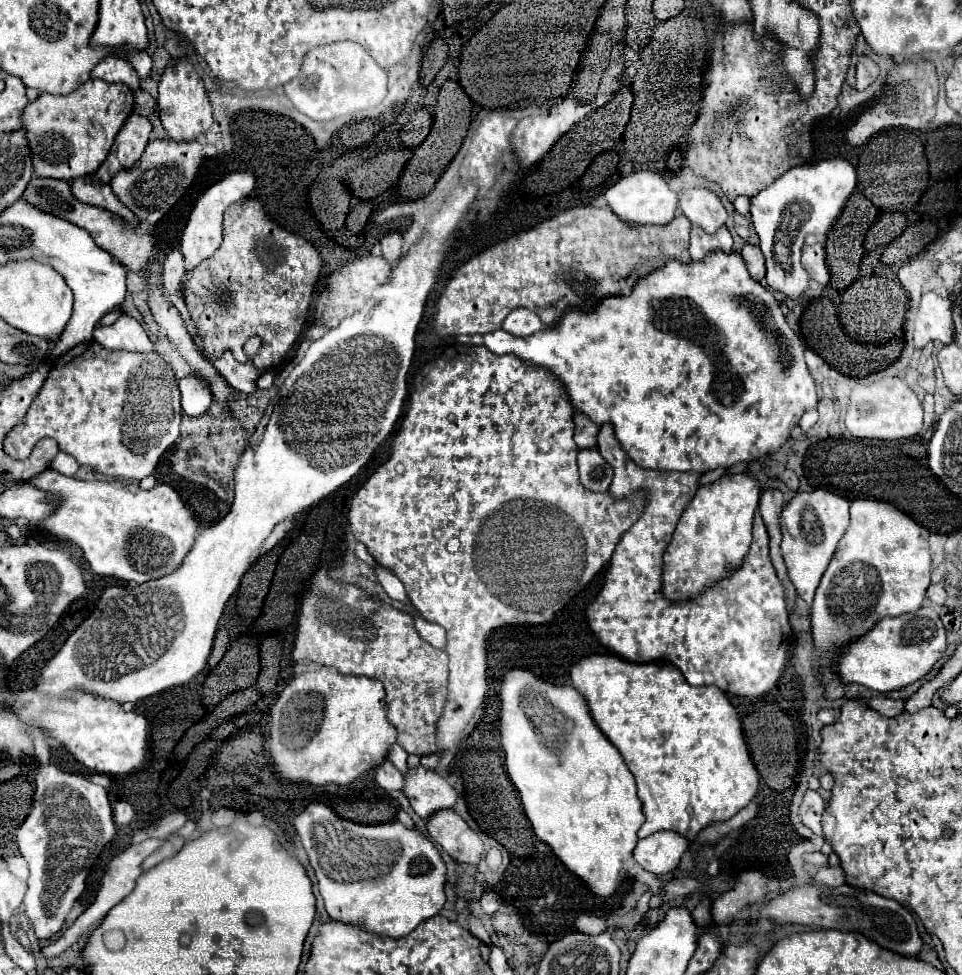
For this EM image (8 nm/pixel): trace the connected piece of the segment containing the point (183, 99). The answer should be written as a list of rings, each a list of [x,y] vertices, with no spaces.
[[[177,60],[172,65],[165,68],[161,82],[159,82],[159,118],[163,122],[163,128],[167,132],[169,138],[179,140],[179,142],[187,142],[187,140],[195,140],[199,134],[207,132],[209,126],[213,124],[213,116],[211,116],[211,104],[203,86],[203,80],[199,78],[199,74],[195,72],[193,65],[187,60]]]

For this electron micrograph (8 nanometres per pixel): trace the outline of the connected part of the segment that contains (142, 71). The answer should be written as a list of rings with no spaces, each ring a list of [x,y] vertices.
[[[139,50],[135,54],[129,54],[129,62],[135,66],[135,70],[137,70],[137,74],[141,78],[149,76],[149,72],[151,72],[151,56],[147,54],[147,50]]]

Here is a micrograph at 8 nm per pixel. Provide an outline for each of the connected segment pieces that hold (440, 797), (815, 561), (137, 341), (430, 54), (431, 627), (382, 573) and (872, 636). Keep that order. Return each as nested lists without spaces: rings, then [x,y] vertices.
[[[423,766],[409,770],[403,792],[421,818],[429,818],[443,808],[453,808],[457,802],[457,792],[437,772],[425,770]]]
[[[821,488],[811,492],[799,492],[785,506],[781,514],[781,530],[783,530],[781,552],[787,566],[787,574],[797,594],[807,604],[813,602],[813,594],[819,586],[819,580],[827,570],[833,558],[833,552],[837,548],[837,542],[841,540],[847,528],[849,528],[849,502],[833,492],[827,492]]]
[[[123,314],[109,326],[97,326],[93,336],[107,350],[127,350],[127,352],[153,350],[153,342],[149,340],[143,326],[127,314]]]
[[[437,38],[435,42],[431,42],[431,46],[425,52],[425,64],[421,66],[421,72],[419,72],[419,84],[421,84],[421,88],[427,88],[433,82],[435,74],[445,64],[445,58],[447,58],[447,48],[445,48],[443,40]]]
[[[413,614],[413,620],[415,620],[415,630],[417,634],[427,642],[427,638],[433,638],[433,646],[437,648],[443,648],[445,646],[445,630],[437,624],[431,624],[427,620],[423,620],[419,614]]]
[[[377,568],[377,578],[379,578],[381,586],[385,588],[385,592],[387,592],[393,600],[397,600],[397,602],[401,602],[401,604],[405,604],[405,606],[411,606],[411,602],[409,602],[409,598],[407,598],[407,592],[405,592],[405,588],[403,588],[403,584],[401,584],[399,578],[395,578],[395,576],[393,576],[391,572],[387,572],[385,568]]]
[[[921,608],[911,616],[879,620],[879,624],[875,624],[875,630],[845,648],[843,656],[839,658],[837,670],[847,684],[857,682],[877,692],[903,690],[925,678],[931,668],[945,656],[945,634],[945,626],[933,608]]]

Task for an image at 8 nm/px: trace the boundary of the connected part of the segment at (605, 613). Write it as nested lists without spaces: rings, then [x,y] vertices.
[[[611,424],[601,426],[597,448],[615,470],[609,488],[615,498],[625,498],[637,488],[647,492],[643,516],[617,544],[605,574],[605,584],[587,608],[589,626],[597,630],[599,642],[629,662],[671,662],[683,672],[691,686],[713,684],[735,696],[761,696],[771,690],[785,664],[793,632],[783,588],[769,558],[769,534],[767,528],[763,528],[759,512],[753,520],[753,542],[741,568],[719,580],[717,586],[705,588],[695,600],[681,604],[671,602],[661,592],[663,554],[687,500],[691,500],[699,488],[701,474],[645,470],[637,466],[619,446]]]

